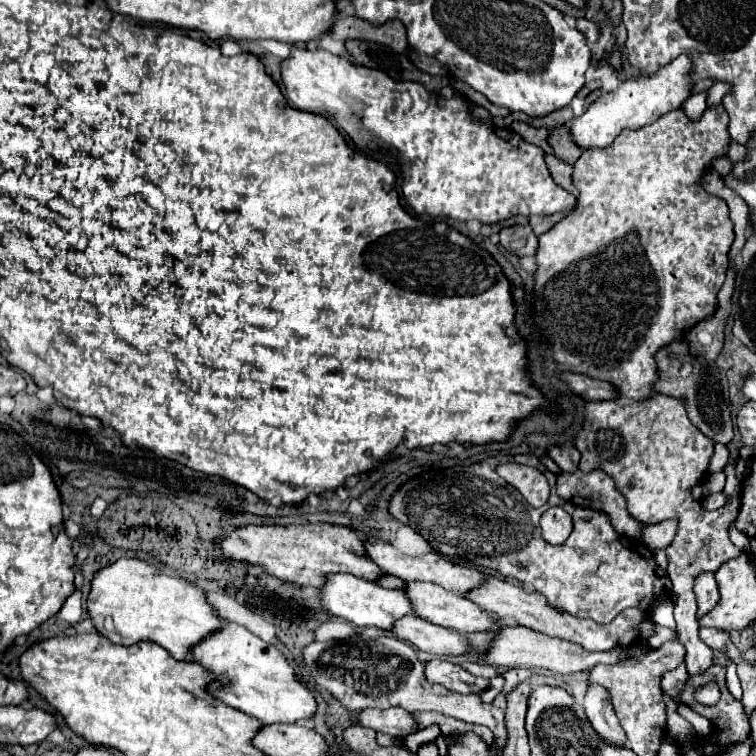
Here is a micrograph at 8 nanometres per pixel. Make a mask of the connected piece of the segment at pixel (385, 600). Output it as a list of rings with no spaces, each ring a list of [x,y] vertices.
[[[348,573],[332,575],[332,579],[328,579],[328,583],[322,587],[320,601],[334,617],[346,619],[356,627],[378,627],[384,631],[392,631],[398,619],[402,619],[404,615],[416,615],[404,591],[384,589],[374,581],[366,581]]]

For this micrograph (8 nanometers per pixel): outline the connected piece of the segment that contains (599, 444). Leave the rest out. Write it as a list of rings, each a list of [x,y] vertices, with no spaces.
[[[656,393],[644,401],[590,401],[586,405],[586,423],[576,439],[576,449],[582,453],[580,471],[590,473],[602,469],[608,473],[614,479],[616,489],[624,495],[628,513],[638,523],[656,525],[666,519],[678,519],[676,535],[666,547],[668,575],[674,585],[674,619],[678,623],[678,639],[686,647],[688,673],[702,675],[714,665],[714,653],[698,635],[698,607],[692,587],[700,573],[716,573],[720,565],[740,555],[740,549],[730,541],[728,529],[738,516],[741,490],[715,511],[706,511],[702,503],[692,497],[692,487],[708,479],[714,445],[692,427],[684,405],[678,399]]]

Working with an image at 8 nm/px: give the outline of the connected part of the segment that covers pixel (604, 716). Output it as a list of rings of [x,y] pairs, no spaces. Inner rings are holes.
[[[588,687],[584,697],[584,711],[592,729],[604,743],[616,747],[626,745],[624,729],[620,727],[616,713],[612,711],[612,703],[608,703],[608,691],[604,691],[604,687]]]

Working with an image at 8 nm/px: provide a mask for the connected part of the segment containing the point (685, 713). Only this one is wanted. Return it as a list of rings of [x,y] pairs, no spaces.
[[[680,705],[680,707],[678,707],[678,713],[680,713],[686,721],[690,721],[690,723],[694,725],[694,729],[696,729],[696,733],[698,733],[700,737],[708,737],[708,733],[712,731],[710,721],[708,721],[706,717],[698,715],[696,711],[692,711],[688,705]]]

